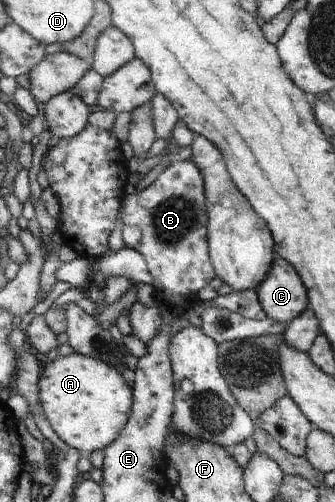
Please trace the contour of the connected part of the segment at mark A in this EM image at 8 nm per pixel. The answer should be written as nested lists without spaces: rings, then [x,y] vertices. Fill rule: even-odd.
[[[78,352],[60,356],[43,367],[38,380],[38,396],[58,436],[87,456],[113,444],[133,414],[132,386],[120,371],[104,360]]]

